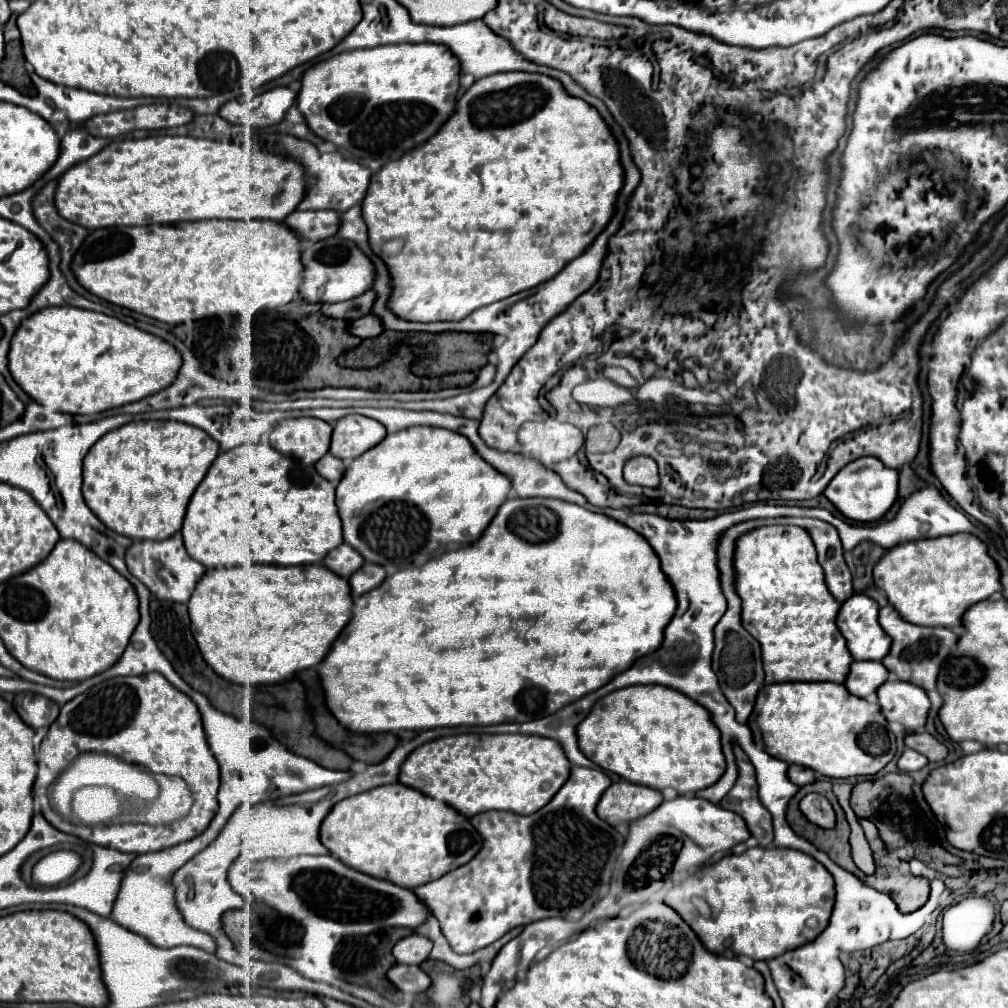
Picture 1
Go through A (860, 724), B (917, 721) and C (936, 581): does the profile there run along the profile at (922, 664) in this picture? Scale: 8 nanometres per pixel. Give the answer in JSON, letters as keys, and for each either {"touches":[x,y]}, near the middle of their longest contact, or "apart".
{"A":"apart","B":{"touches":[908,682]},"C":{"touches":[916,623]}}

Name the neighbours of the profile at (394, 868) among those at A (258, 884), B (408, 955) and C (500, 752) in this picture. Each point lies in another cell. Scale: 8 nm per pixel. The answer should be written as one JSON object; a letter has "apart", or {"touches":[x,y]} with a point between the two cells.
{"A":{"touches":[368,874]},"B":"apart","C":{"touches":[436,799]}}

